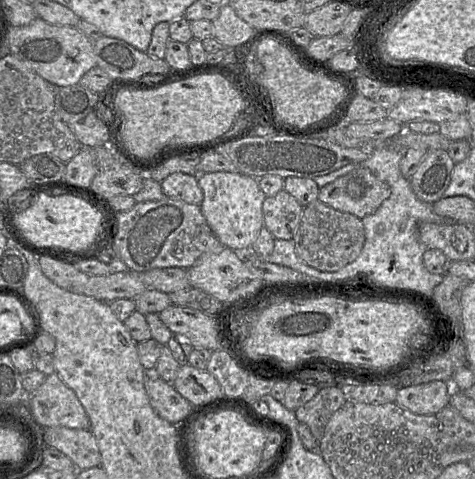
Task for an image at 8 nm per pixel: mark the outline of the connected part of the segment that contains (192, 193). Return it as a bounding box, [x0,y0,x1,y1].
[161,173,203,205]

